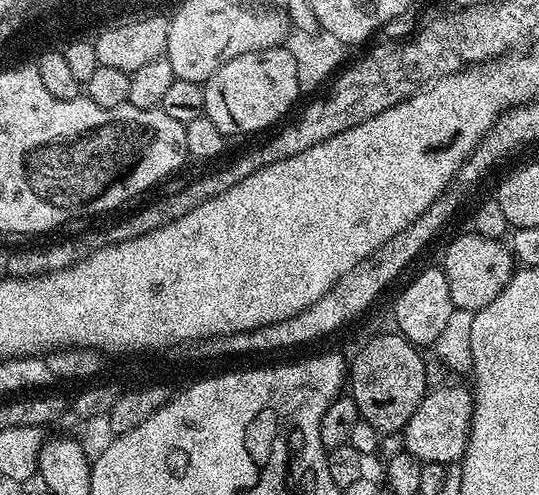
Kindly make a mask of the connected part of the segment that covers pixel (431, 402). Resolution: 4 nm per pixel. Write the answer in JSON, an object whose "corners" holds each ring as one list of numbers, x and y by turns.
{"corners":[[455,384,452,388,428,391,417,406,413,418,402,431,403,446,407,453,416,456,423,464,439,463,446,466,462,461,471,433,471,405,473,392,470,387]]}

